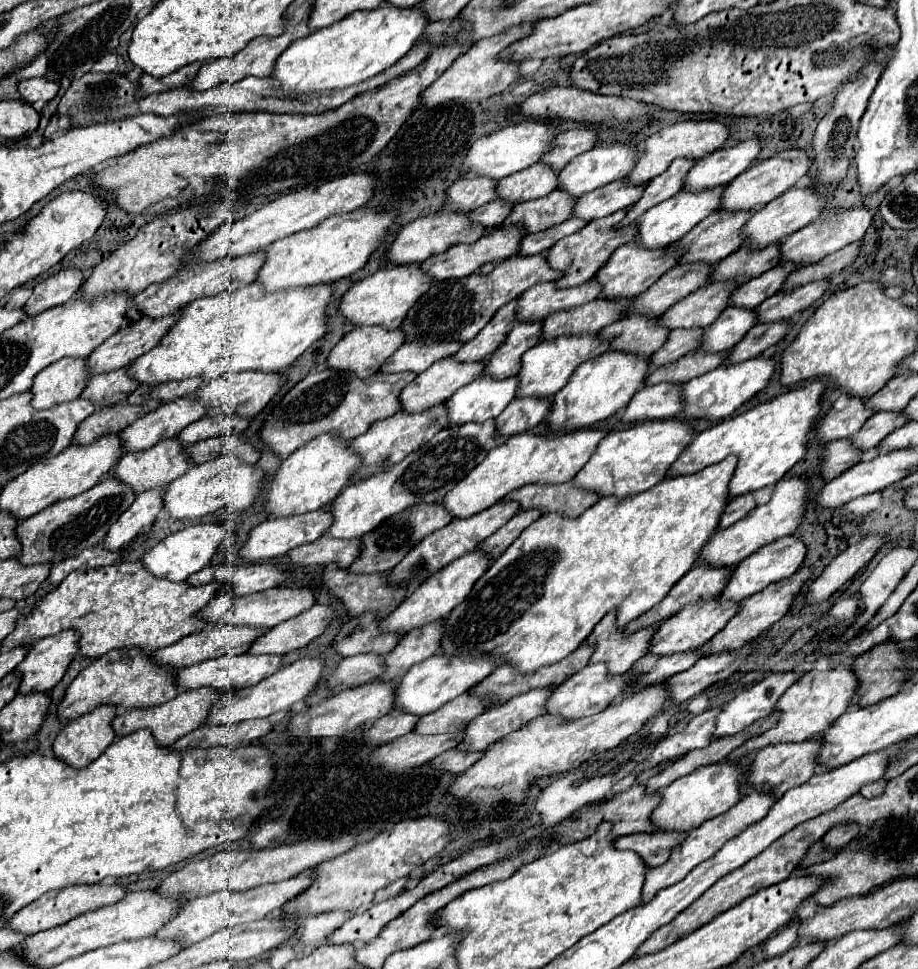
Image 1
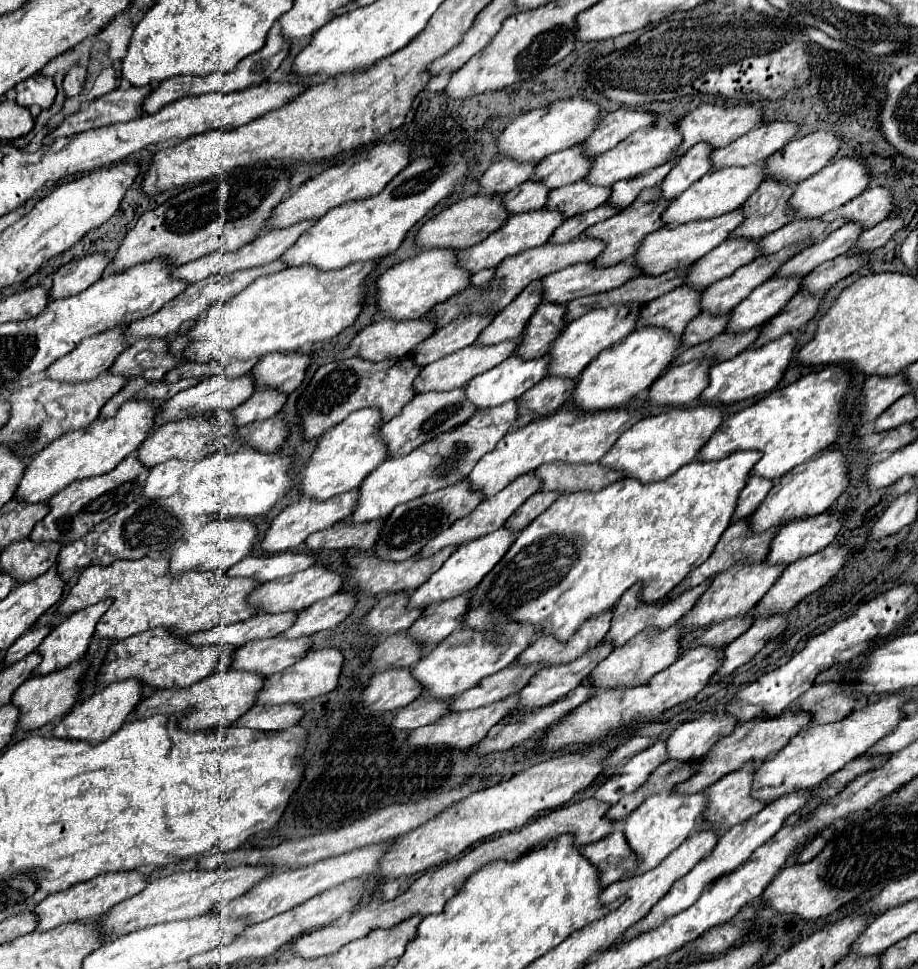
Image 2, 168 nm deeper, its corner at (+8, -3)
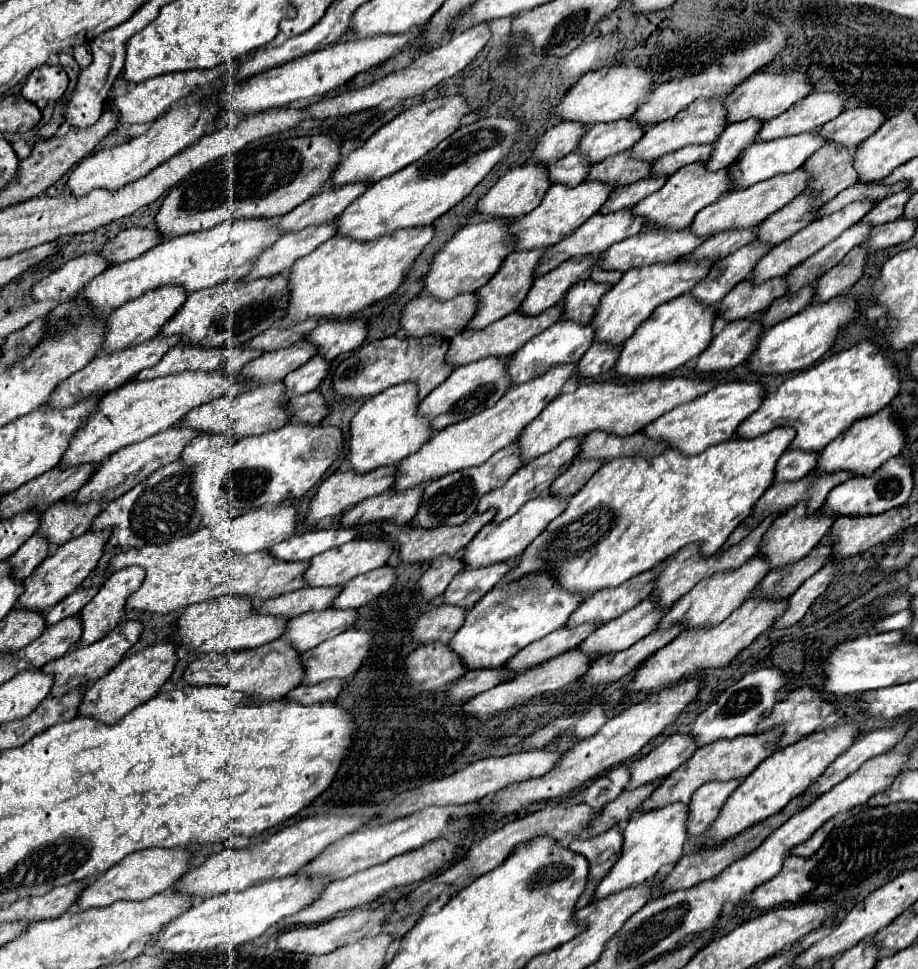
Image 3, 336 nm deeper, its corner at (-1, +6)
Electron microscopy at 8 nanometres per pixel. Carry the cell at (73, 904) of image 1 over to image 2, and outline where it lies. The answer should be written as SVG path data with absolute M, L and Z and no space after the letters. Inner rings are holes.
M109 871L103 875L97 875L85 883L73 885L67 891L59 891L53 893L51 897L47 897L47 901L41 901L35 907L35 913L39 915L39 925L37 931L49 931L53 927L59 927L63 923L71 923L71 921L87 921L87 919L99 919L107 913L107 909L113 909L117 903L135 897L137 893L141 893L147 887L147 879L137 871Z

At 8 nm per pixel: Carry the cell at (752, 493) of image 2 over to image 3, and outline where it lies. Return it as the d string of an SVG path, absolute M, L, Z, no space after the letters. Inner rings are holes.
M786 450L778 464L776 464L776 474L774 482L792 482L800 480L802 476L810 474L812 468L816 466L816 456L818 452L802 452L802 450Z

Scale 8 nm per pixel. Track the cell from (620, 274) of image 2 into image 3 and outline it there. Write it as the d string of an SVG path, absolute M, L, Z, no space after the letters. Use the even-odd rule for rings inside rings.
M642 230L640 234L636 234L632 238L626 238L622 242L616 242L616 244L612 244L612 248L602 252L600 268L602 270L628 272L632 268L642 268L642 266L652 266L652 264L668 264L668 262L674 262L674 260L690 254L702 242L704 242L704 238L696 238L692 232L686 232L686 230L678 230L678 232Z

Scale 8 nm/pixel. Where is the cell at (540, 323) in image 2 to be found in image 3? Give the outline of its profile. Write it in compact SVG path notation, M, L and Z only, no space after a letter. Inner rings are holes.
M578 280L562 298L562 320L588 324L600 298L610 290L610 284L596 284L592 280Z

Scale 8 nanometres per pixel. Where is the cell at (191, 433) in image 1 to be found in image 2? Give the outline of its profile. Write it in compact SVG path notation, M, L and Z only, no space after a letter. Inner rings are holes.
M259 389L253 393L249 401L239 405L233 415L237 425L247 425L251 421L263 421L273 415L277 415L287 401L287 393L281 393L279 389Z

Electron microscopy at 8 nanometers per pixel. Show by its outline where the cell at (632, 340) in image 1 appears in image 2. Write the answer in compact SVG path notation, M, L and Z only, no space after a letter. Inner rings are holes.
M681 285L655 301L649 301L639 317L639 327L667 327L675 335L683 335L687 323L701 313L701 293L691 285Z

